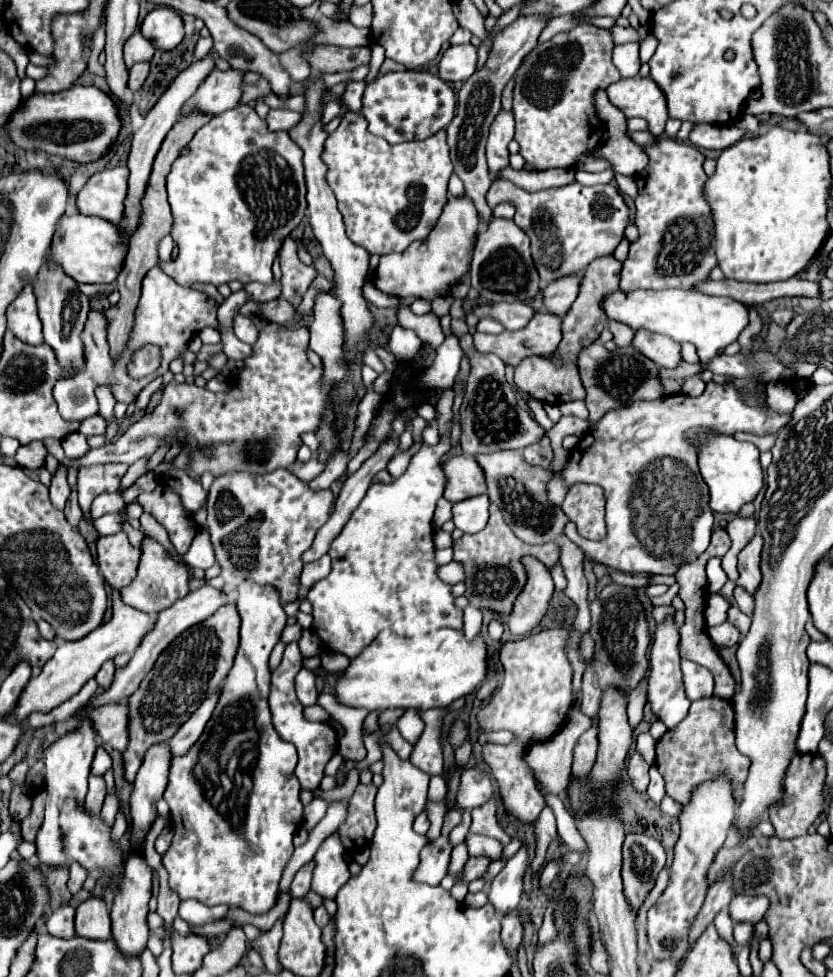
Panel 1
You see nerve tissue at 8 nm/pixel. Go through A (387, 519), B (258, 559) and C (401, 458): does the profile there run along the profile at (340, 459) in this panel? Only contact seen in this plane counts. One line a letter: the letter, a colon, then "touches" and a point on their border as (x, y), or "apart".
A: apart
B: touches (316, 490)
C: apart

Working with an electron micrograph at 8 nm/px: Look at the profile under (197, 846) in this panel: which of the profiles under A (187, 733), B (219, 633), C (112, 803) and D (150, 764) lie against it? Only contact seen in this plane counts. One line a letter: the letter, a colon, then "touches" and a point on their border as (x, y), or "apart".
A: touches (204, 727)
B: touches (239, 640)
C: apart
D: touches (168, 777)

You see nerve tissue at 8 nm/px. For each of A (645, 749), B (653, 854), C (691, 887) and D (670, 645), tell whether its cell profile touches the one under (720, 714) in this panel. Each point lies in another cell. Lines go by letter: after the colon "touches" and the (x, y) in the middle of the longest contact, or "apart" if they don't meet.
A: touches (655, 753)
B: apart
C: touches (712, 777)
D: touches (683, 718)

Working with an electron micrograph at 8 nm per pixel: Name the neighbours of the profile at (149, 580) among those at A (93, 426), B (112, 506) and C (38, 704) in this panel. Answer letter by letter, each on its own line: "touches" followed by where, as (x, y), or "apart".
A: apart
B: apart
C: touches (133, 606)

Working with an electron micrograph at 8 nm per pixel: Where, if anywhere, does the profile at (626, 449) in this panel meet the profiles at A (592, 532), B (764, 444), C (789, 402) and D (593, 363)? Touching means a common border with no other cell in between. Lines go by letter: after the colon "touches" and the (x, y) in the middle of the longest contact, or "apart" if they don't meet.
A: touches (605, 509)
B: touches (754, 433)
C: touches (773, 408)
D: touches (627, 405)

